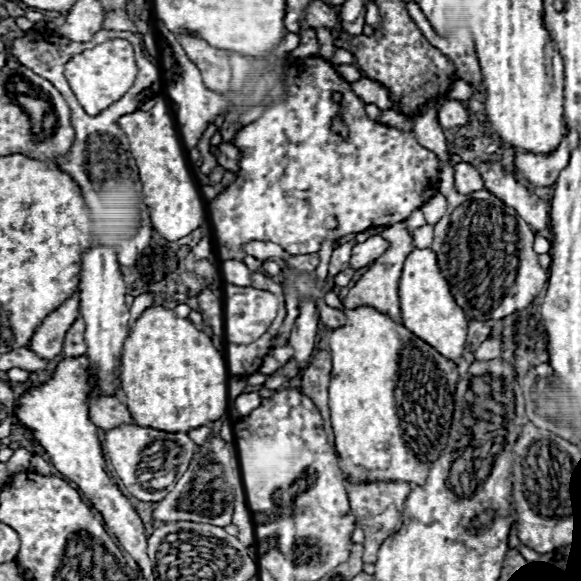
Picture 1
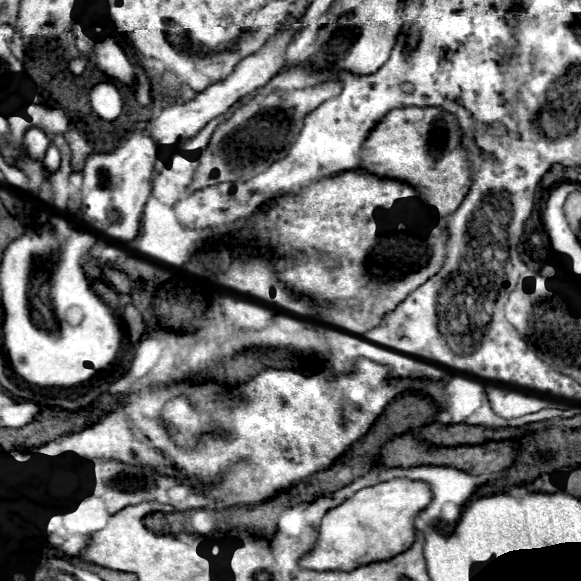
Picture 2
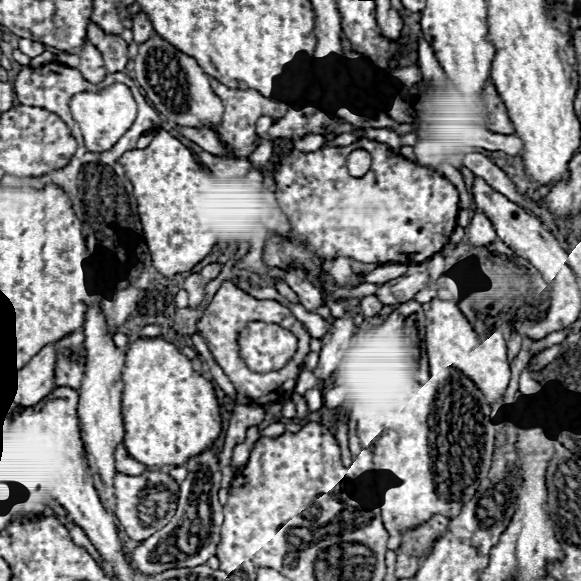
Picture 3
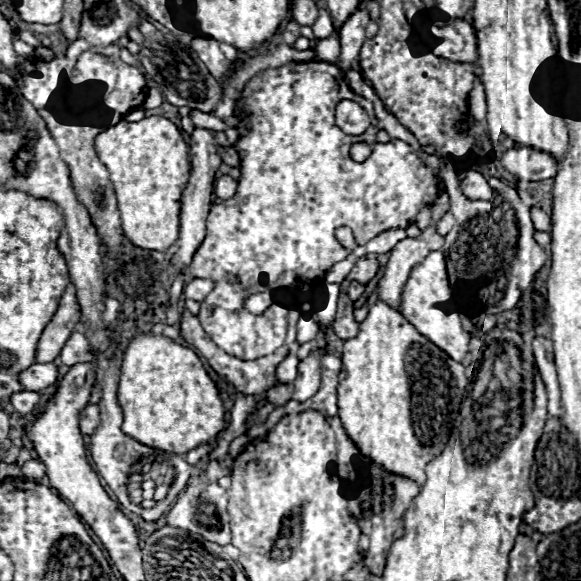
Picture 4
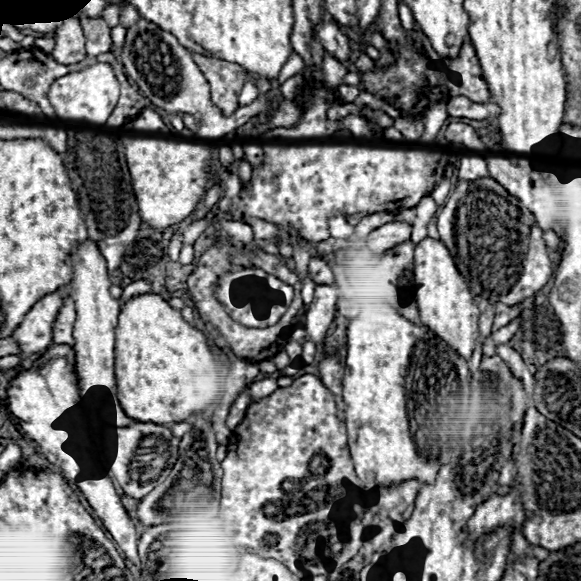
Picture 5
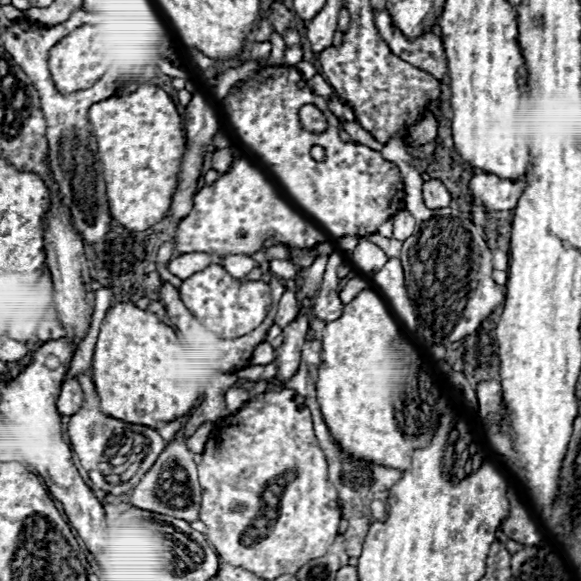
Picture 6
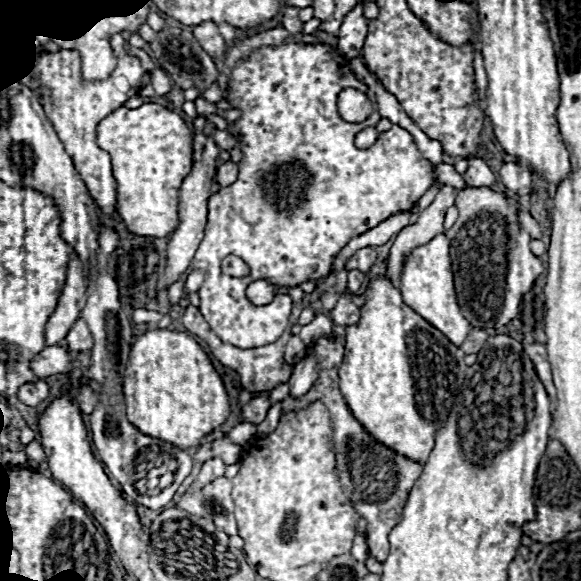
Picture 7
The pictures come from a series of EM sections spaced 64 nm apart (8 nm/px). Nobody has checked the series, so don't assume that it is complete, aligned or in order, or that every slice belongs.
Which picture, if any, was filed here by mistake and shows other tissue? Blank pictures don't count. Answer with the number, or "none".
2

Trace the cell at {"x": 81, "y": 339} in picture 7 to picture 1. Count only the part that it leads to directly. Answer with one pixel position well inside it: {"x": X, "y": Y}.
{"x": 74, "y": 344}

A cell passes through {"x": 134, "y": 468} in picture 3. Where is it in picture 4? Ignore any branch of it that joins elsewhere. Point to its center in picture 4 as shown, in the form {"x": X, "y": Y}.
{"x": 89, "y": 418}

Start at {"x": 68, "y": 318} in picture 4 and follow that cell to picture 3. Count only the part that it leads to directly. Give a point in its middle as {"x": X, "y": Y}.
{"x": 36, "y": 380}

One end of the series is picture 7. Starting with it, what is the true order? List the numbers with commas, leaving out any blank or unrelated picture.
7, 4, 6, 1, 5, 3

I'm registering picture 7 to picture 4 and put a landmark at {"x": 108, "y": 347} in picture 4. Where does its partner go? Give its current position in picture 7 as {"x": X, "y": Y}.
{"x": 110, "y": 335}

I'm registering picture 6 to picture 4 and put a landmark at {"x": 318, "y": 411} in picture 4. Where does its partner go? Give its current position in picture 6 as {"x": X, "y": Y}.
{"x": 297, "y": 394}

